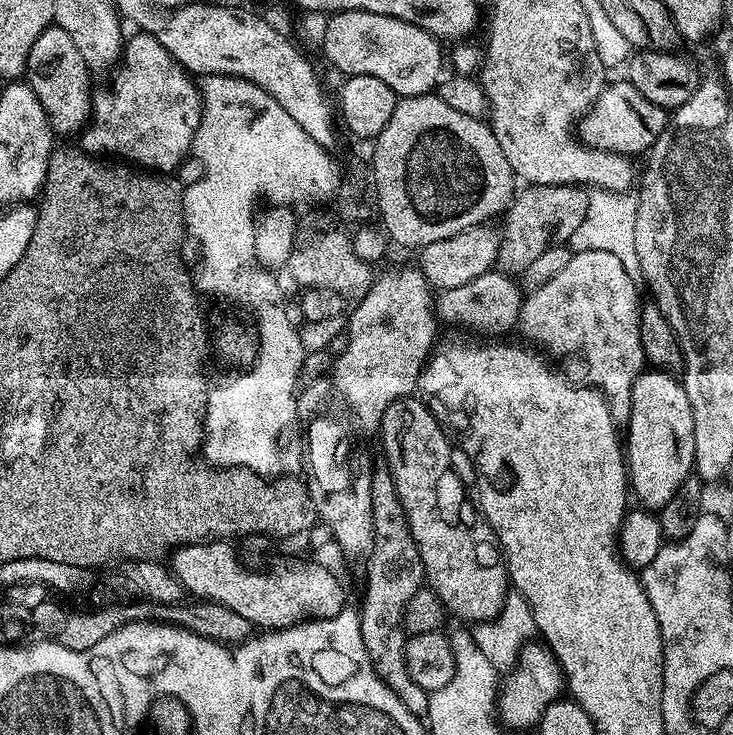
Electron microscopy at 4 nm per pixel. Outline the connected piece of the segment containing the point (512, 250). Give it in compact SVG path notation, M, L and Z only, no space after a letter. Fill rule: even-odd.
M525 183L503 209L504 225L499 225L500 245L496 264L504 270L523 270L542 250L550 247L552 231L565 220L572 226L579 225L580 217L588 206L589 193L574 184L532 184Z

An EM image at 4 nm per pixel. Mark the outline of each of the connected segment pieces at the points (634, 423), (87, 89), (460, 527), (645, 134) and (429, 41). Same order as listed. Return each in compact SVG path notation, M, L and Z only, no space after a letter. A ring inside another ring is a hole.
M645 370L634 382L634 390L630 394L630 414L626 425L626 463L628 466L628 483L630 492L633 497L636 496L641 500L643 507L648 510L659 510L662 506L666 506L666 502L670 502L670 498L674 498L674 494L682 486L682 482L686 477L693 475L696 459L694 458L694 414L690 410L690 398L686 398L686 390L683 383L673 373L663 370Z
M49 26L34 38L34 46L30 46L26 82L38 94L42 108L46 110L46 118L53 133L79 133L88 122L92 113L93 73L88 63L82 58L78 46L74 46L74 38L66 34L66 30Z
M415 395L403 396L386 406L386 414L382 414L378 429L378 437L384 446L382 458L390 466L402 510L408 519L410 534L420 551L427 587L435 592L451 615L453 612L464 620L492 622L510 596L508 569L500 545L496 543L492 527L478 511L477 505L468 501L464 484L459 474L452 469L452 448L448 445L448 436L443 426L436 421L435 414L416 399Z
M620 78L617 84L609 83L596 93L592 107L579 121L578 134L585 143L603 148L608 153L644 154L652 147L657 136L662 134L669 119L669 113L665 109L651 104L633 84L628 83L627 79Z
M350 10L329 15L324 24L322 43L325 58L338 71L348 76L370 74L382 78L382 82L389 84L400 98L431 93L442 74L441 41L410 22L386 14Z

